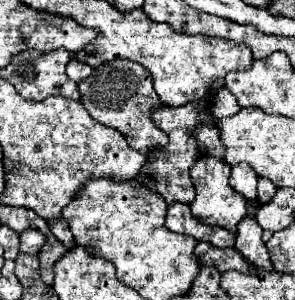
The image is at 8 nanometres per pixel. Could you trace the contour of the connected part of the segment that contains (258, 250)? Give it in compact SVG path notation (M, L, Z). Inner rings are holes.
M246 216L240 224L238 224L238 232L236 232L236 244L234 248L248 260L254 260L254 264L262 266L266 271L274 271L274 267L270 258L268 258L268 250L266 244L262 242L262 228L256 224L254 216Z

